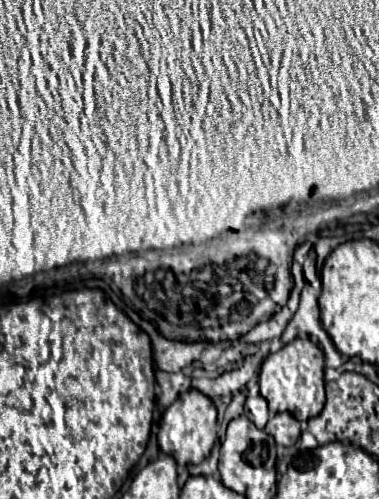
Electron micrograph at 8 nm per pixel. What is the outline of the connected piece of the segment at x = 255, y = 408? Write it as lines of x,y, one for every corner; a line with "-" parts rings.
261,395
256,398
248,398
245,402
245,408
248,408
252,422
258,426
258,430
264,430
266,422
268,422
268,404

